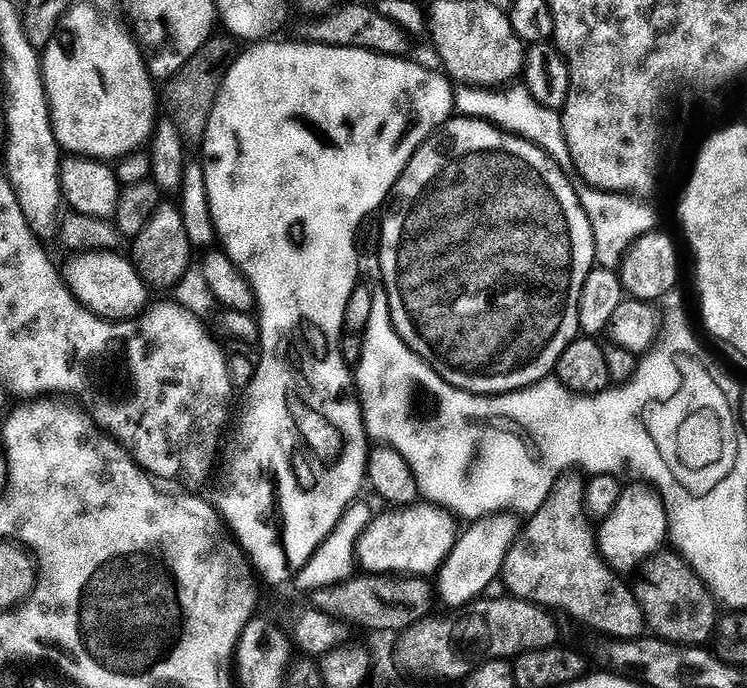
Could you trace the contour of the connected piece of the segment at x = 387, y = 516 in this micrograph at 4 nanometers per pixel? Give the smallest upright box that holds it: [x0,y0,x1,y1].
[355,502,458,577]

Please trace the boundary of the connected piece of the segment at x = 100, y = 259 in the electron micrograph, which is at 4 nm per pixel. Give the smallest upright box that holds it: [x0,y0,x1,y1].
[62,251,149,320]

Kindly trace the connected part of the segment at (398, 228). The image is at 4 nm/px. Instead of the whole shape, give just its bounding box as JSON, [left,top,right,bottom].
[384,119,574,396]

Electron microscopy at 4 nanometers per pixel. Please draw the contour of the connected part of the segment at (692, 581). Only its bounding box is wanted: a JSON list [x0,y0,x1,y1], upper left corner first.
[634,550,717,646]

